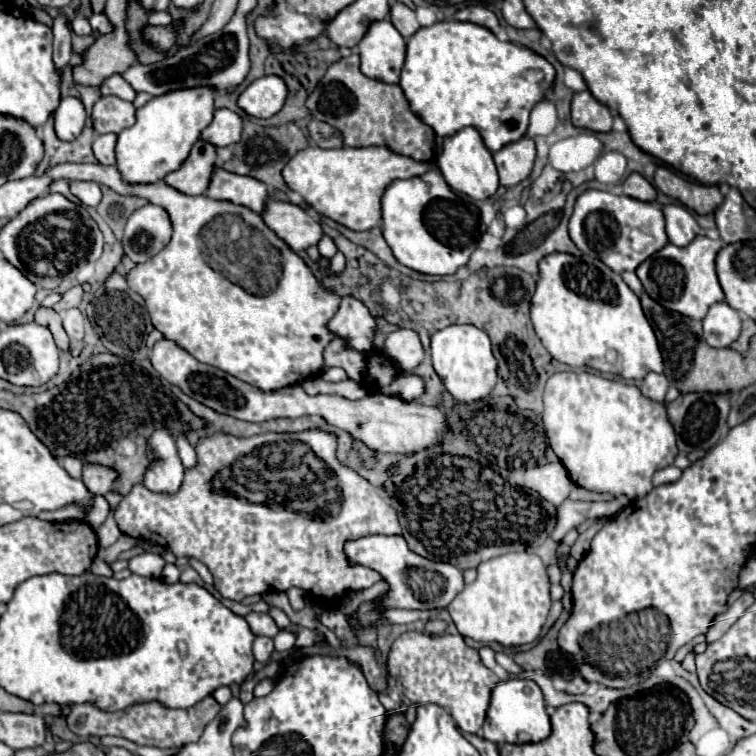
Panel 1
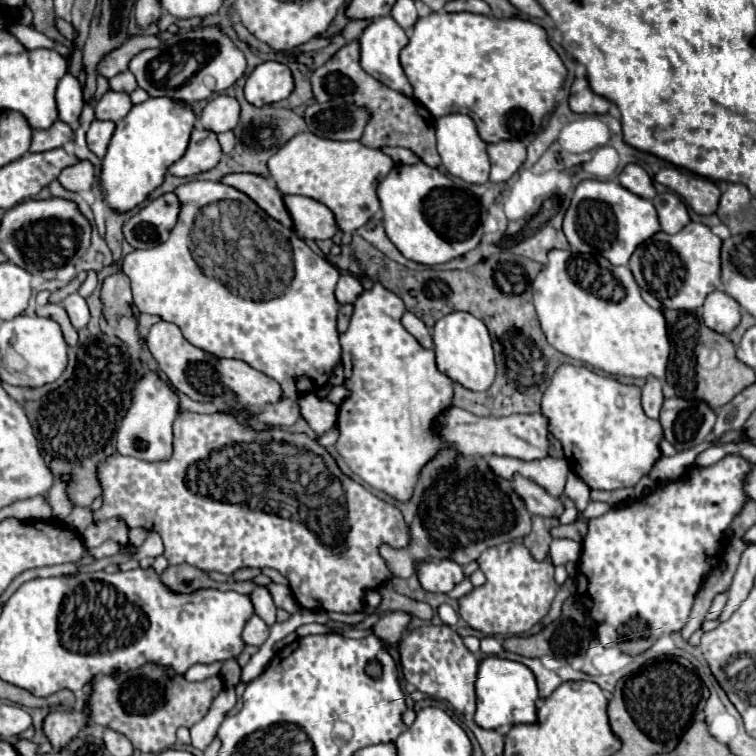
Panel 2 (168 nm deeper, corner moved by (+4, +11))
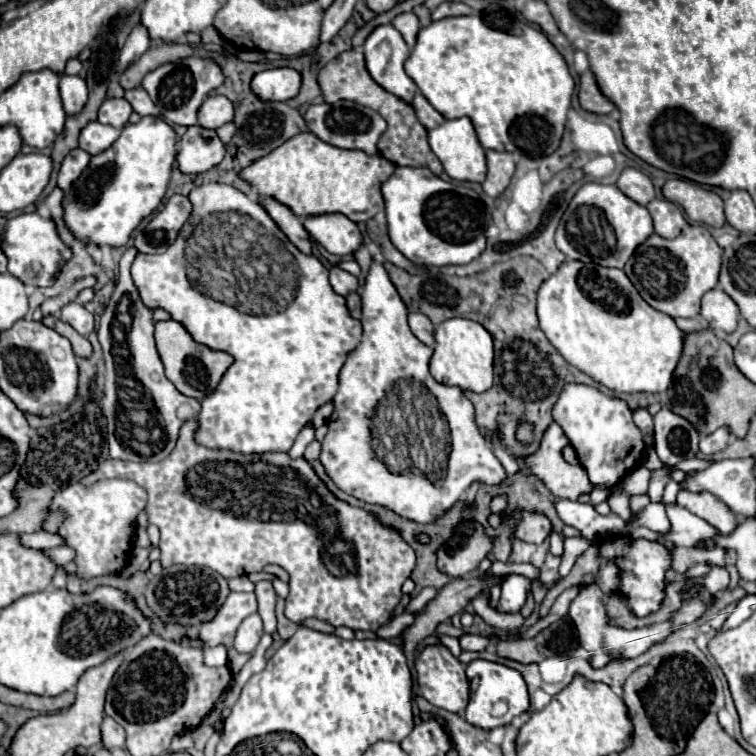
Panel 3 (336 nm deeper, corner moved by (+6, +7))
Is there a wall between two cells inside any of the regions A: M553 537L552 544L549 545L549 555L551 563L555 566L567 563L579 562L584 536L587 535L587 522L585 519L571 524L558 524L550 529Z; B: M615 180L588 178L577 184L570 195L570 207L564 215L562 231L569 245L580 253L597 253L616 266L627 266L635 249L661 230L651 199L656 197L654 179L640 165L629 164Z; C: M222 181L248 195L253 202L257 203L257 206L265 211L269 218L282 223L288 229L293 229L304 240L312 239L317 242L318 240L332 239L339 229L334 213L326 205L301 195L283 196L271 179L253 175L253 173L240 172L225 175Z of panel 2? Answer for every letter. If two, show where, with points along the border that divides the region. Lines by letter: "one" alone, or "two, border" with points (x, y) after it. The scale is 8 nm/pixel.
A: two, border (553, 538), (566, 537), (580, 543)
B: two, border (619, 183), (629, 191), (650, 200)
C: two, border (283, 196), (283, 203), (289, 212), (294, 230)

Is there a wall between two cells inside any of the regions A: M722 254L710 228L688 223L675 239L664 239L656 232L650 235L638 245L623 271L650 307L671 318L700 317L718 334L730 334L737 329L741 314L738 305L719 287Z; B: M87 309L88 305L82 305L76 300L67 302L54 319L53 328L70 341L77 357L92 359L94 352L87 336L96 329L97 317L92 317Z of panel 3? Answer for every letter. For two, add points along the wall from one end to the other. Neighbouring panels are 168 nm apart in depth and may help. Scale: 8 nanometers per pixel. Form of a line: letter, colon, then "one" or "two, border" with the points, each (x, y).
A: two, border (718, 286), (710, 289), (701, 297), (699, 316)
B: two, border (57, 316), (72, 327), (86, 336)

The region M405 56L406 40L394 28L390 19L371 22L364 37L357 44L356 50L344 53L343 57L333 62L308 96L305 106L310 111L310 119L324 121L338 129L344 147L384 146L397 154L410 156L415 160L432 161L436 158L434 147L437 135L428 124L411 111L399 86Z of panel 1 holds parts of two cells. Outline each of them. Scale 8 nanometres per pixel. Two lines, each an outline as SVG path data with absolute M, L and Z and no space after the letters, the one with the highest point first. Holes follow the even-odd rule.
M389 18L371 22L356 51L365 76L388 84L399 83L406 56L406 40Z
M356 50L333 62L305 103L310 119L334 126L342 135L344 147L384 146L415 160L435 159L436 133L408 107L399 83L388 84L365 76Z

